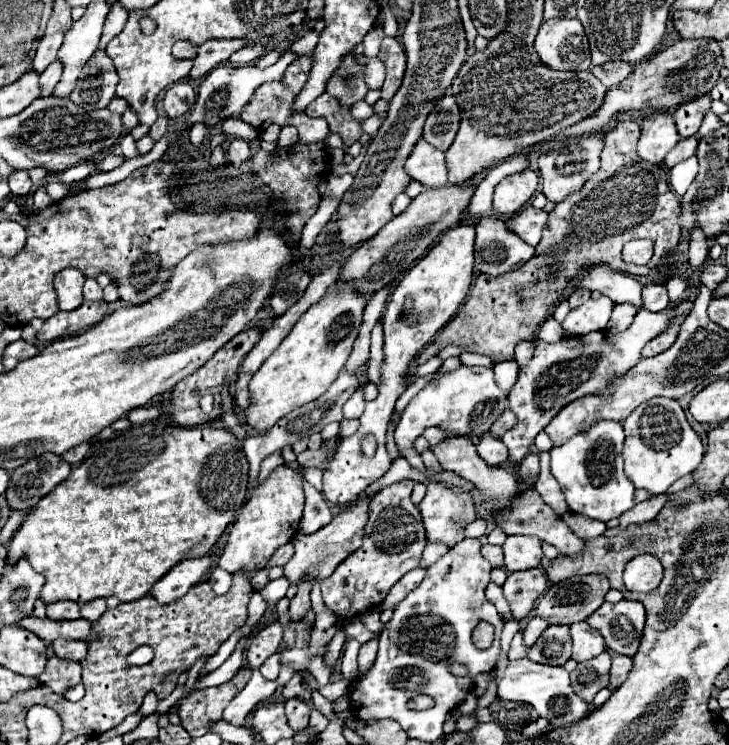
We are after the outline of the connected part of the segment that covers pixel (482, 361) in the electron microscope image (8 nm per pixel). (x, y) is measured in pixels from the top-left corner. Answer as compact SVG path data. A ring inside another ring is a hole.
M462 353L460 355L464 365L486 365L486 367L494 367L494 361L486 355L478 355L478 353Z

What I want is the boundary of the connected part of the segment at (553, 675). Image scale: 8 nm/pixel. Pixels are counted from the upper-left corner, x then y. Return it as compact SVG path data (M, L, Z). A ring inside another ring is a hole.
M526 657L518 659L518 661L510 661L510 665L506 667L506 673L498 685L498 699L530 703L538 711L538 715L548 719L550 725L554 725L554 727L568 727L570 723L584 719L590 711L590 705L574 693L570 675L564 667L538 665Z

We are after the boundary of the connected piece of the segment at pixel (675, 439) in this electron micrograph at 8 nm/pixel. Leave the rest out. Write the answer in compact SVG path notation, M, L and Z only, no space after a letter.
M654 397L638 405L624 419L624 433L626 433L622 449L624 473L636 489L646 489L652 495L666 493L676 479L698 469L704 455L702 439L690 427L684 409L676 399Z

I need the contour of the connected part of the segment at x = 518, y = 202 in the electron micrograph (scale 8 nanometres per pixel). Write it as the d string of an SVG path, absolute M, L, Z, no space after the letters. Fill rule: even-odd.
M524 169L522 173L504 177L494 191L494 211L500 215L514 215L536 193L538 173Z

